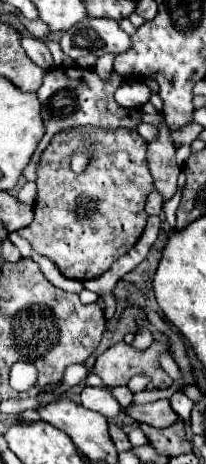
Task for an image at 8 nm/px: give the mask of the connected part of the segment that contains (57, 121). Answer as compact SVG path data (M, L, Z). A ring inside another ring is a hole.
M69 67L69 69L51 69L45 75L43 85L39 87L37 95L39 101L43 105L43 119L45 119L45 127L47 133L41 139L41 143L37 145L37 151L31 159L31 163L27 165L27 169L23 171L23 177L27 181L35 181L37 173L35 167L43 155L43 151L47 149L47 145L51 143L53 135L65 131L65 129L79 129L79 127L97 127L97 129L135 129L141 123L141 115L143 111L139 109L125 109L121 105L115 103L113 93L117 91L117 87L123 83L125 79L121 75L117 75L115 71L111 73L109 81L103 81L93 69L81 69L81 67Z

